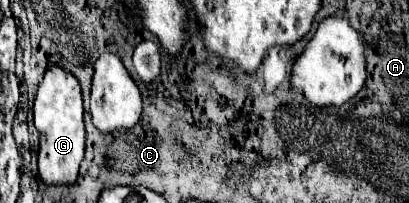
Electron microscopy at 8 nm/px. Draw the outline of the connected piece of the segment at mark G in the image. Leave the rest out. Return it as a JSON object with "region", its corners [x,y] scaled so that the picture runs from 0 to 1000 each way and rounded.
{"region":[[[117,325],[83,493],[83,611],[93,640],[93,837],[112,906],[176,916],[205,788],[205,522],[191,394],[142,325]]]}

